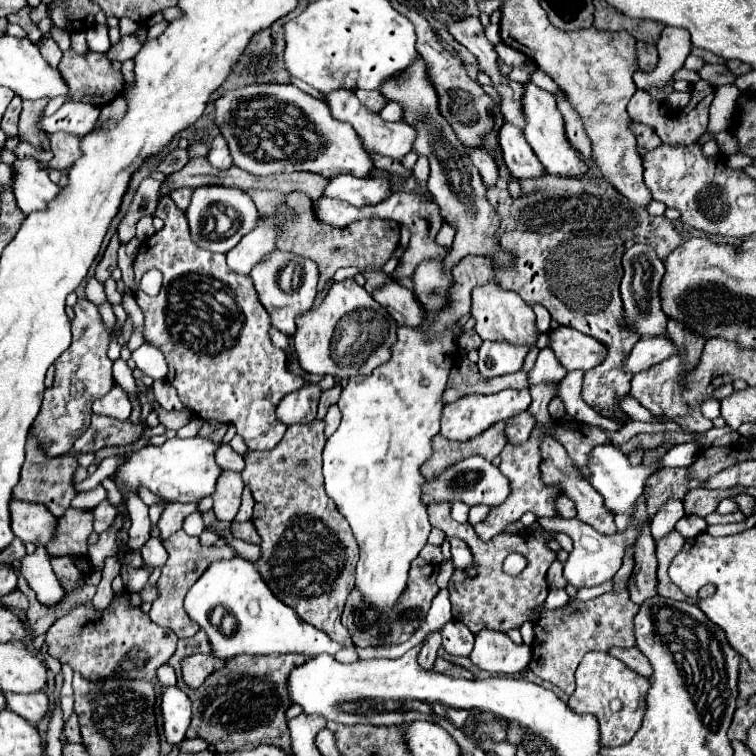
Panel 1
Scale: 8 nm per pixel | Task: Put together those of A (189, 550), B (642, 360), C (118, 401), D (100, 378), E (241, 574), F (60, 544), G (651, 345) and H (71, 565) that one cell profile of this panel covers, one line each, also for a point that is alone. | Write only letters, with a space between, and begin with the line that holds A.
A
B G
C
D
E
F
H

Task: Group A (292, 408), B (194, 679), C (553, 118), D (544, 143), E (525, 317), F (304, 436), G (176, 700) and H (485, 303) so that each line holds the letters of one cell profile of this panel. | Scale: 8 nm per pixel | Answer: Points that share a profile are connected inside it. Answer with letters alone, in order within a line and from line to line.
A
B
C D
E H
F
G

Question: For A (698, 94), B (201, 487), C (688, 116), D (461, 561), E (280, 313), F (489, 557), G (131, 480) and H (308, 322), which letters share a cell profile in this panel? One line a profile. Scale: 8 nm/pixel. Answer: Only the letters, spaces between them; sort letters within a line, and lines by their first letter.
A C
B G
D
E
F
H

